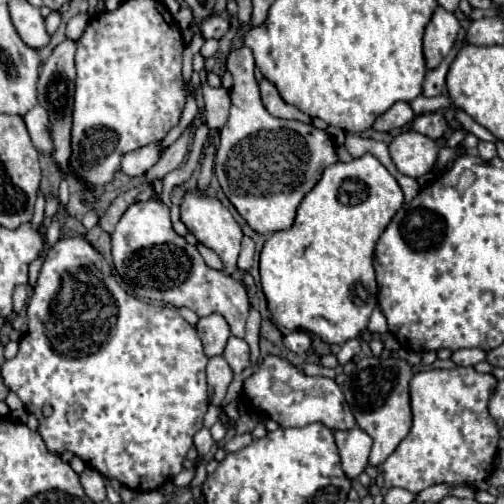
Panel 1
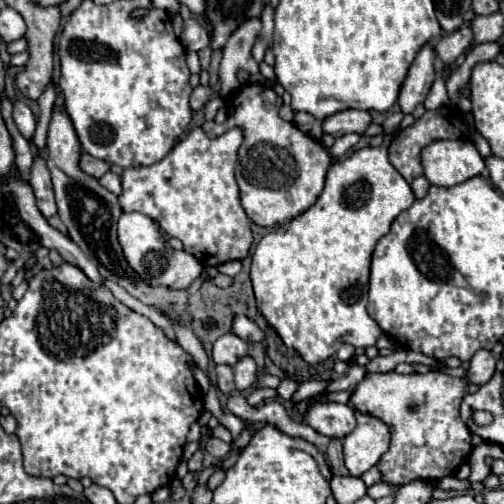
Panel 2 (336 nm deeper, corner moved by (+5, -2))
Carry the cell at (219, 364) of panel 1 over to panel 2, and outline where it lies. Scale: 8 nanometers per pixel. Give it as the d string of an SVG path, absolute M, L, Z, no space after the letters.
M218 364L216 366L216 380L218 380L218 388L224 394L232 394L236 390L234 374L232 374L232 368L228 364Z

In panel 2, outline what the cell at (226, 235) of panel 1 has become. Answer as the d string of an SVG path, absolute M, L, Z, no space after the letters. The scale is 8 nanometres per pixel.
M200 128L180 140L170 154L146 168L128 168L122 174L122 212L142 212L178 240L204 266L220 266L230 260L244 260L252 246L250 220L240 206L234 178L236 152L242 144L242 130L234 128L210 140Z

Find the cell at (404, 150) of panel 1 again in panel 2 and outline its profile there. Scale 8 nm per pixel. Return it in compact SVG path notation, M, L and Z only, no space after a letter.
M436 140L420 154L424 176L434 186L454 186L472 176L486 174L486 166L476 146L464 140Z

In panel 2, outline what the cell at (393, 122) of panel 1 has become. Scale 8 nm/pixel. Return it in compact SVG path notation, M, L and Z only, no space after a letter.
M342 110L334 116L328 116L322 122L326 134L340 138L344 134L364 134L366 128L372 124L372 116L366 110Z

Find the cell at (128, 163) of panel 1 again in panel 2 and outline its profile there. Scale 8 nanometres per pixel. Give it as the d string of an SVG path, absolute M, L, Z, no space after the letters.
M82 152L82 158L80 158L80 164L82 164L82 170L94 178L102 178L110 168L112 164L106 162L106 160L98 160L86 152Z

